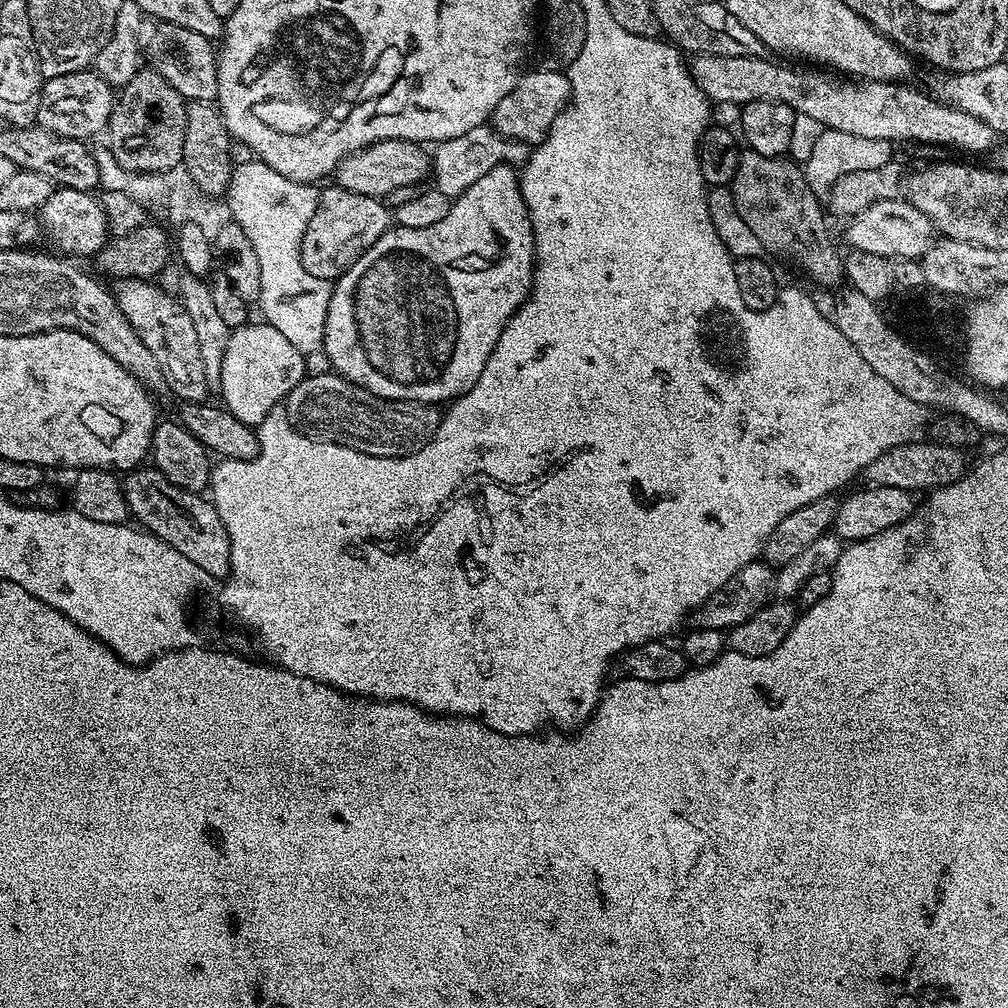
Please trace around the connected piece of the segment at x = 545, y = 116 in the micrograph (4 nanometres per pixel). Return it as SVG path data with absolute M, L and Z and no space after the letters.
M528 72L521 75L520 81L498 102L492 111L491 127L507 139L516 140L529 146L540 144L554 126L554 120L562 109L568 107L572 99L572 87L567 75L560 72Z

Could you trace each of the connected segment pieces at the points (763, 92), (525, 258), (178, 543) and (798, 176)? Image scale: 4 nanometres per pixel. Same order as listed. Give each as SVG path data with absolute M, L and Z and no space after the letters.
M693 55L690 60L690 71L694 82L704 91L709 101L721 104L722 102L734 102L738 105L769 100L770 102L782 102L790 106L797 116L814 118L824 128L842 130L842 134L854 134L858 138L878 138L879 140L917 140L920 144L942 144L946 148L962 148L966 152L989 153L998 144L998 134L982 118L974 118L974 114L966 114L957 108L951 108L949 104L943 104L935 96L927 91L919 92L911 88L908 82L889 82L887 80L864 80L863 82L844 82L839 84L820 72L811 72L811 67L791 68L788 64L779 64L776 60L768 60L763 56L739 56L738 58L726 58L725 56L698 56Z
M502 164L479 178L460 196L452 200L446 218L434 222L434 226L422 226L422 230L413 228L389 227L387 232L357 258L354 263L341 274L339 280L332 284L332 297L326 314L326 330L324 331L323 355L328 355L331 371L337 376L345 376L350 382L370 390L387 400L417 400L423 404L443 405L472 389L474 382L482 375L486 366L486 358L498 346L498 338L502 338L502 330L510 322L510 318L521 308L532 291L532 269L536 266L536 247L532 223L526 202L522 198L520 177L517 169L511 164Z
M141 466L123 477L128 511L141 529L166 542L187 558L205 577L227 577L232 567L230 542L211 499L171 484L155 466Z
M751 150L741 151L738 170L730 187L739 218L750 226L751 233L762 242L765 253L781 252L782 255L789 256L802 271L808 272L809 278L821 289L832 290L837 287L835 284L845 283L844 261L841 253L836 253L836 244L828 229L829 217L826 215L825 205L818 193L806 182L804 169L797 161L784 156L758 154Z

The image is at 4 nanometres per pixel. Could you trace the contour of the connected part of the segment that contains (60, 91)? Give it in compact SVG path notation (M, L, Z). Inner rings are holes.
M94 70L83 72L71 72L62 74L58 78L45 80L44 88L40 91L40 105L36 115L36 124L41 128L50 130L56 136L61 136L64 140L91 141L91 136L96 136L105 131L108 127L108 119L112 113L112 107L116 104L117 93L113 85L107 84L101 76Z

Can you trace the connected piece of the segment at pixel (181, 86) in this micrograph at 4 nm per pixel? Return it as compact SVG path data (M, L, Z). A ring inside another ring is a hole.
M160 22L155 27L148 40L146 36L146 43L142 48L147 67L162 74L162 78L166 78L166 82L170 82L170 86L174 86L174 90L178 90L185 101L215 101L218 90L218 52L213 41L202 38L202 34L194 34L194 30L186 30L186 26Z

